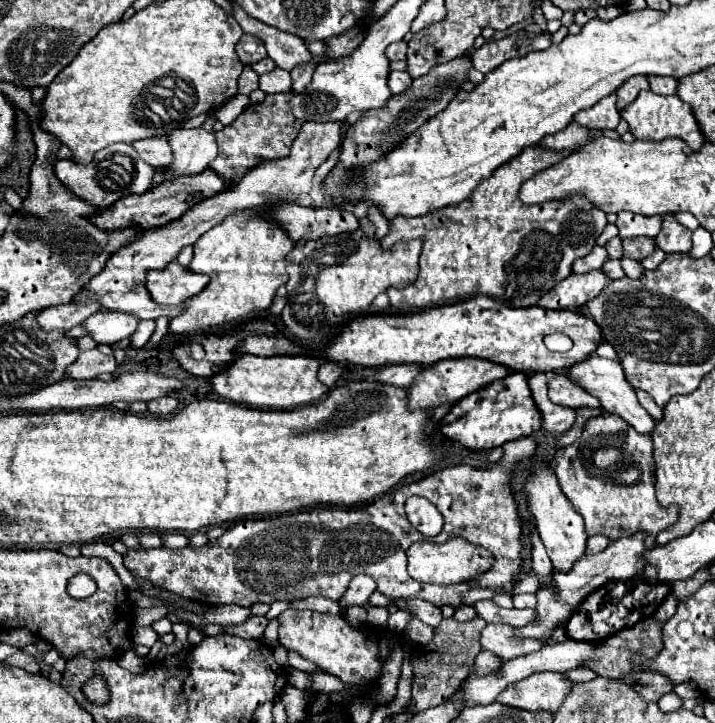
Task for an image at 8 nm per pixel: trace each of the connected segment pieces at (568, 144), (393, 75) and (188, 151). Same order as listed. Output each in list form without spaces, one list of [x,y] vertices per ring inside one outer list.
[[[570,122],[564,130],[560,130],[558,134],[550,134],[546,138],[542,138],[540,144],[552,148],[552,150],[568,150],[568,148],[576,148],[576,146],[584,146],[590,140],[590,130],[578,122]]]
[[[390,72],[390,80],[388,86],[392,90],[392,94],[402,94],[410,88],[412,84],[412,76],[408,72]]]
[[[204,128],[174,130],[174,134],[170,134],[170,146],[174,152],[174,164],[168,168],[174,172],[174,178],[200,174],[218,154],[214,132]]]

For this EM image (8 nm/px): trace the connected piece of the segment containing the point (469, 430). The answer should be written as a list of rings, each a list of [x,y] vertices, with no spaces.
[[[514,372],[456,402],[450,412],[436,424],[436,432],[446,440],[480,452],[492,450],[496,446],[502,446],[504,442],[518,440],[522,436],[530,436],[532,432],[540,430],[540,426],[542,418],[528,388],[528,376],[522,372]]]

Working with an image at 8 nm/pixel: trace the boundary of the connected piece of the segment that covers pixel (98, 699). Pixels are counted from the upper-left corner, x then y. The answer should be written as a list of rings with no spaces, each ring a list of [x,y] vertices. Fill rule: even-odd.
[[[96,672],[88,682],[82,684],[82,692],[86,694],[88,702],[92,704],[108,704],[110,702],[110,692],[108,692],[108,686],[106,686],[106,680],[100,672]]]

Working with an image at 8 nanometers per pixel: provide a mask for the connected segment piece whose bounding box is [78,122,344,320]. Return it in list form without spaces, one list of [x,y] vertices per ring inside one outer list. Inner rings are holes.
[[[306,122],[306,124],[302,124],[288,158],[260,164],[250,174],[246,174],[246,178],[242,178],[242,182],[236,184],[230,192],[226,190],[212,198],[206,198],[204,202],[198,202],[194,208],[184,212],[178,220],[174,220],[162,228],[146,230],[134,242],[130,242],[128,246],[122,246],[122,250],[116,250],[110,256],[110,260],[106,262],[102,274],[94,276],[92,282],[88,282],[88,286],[78,294],[78,300],[86,302],[90,296],[96,296],[102,304],[100,308],[130,312],[140,320],[144,320],[144,318],[156,320],[160,316],[174,318],[174,316],[182,314],[184,304],[158,306],[150,298],[150,294],[146,292],[146,272],[152,268],[166,268],[180,254],[180,250],[184,246],[194,244],[204,232],[208,232],[212,226],[220,224],[226,214],[232,214],[232,212],[244,210],[244,208],[252,208],[252,206],[260,206],[260,202],[266,202],[266,198],[270,194],[278,194],[282,200],[296,202],[302,192],[310,192],[310,182],[312,182],[316,168],[340,146],[342,136],[344,136],[342,122]]]

